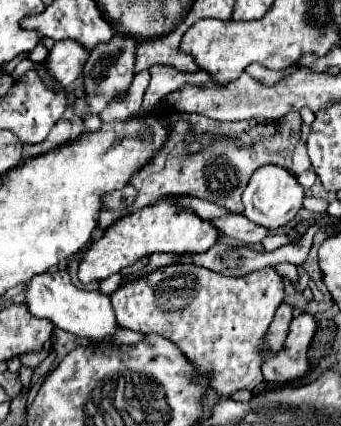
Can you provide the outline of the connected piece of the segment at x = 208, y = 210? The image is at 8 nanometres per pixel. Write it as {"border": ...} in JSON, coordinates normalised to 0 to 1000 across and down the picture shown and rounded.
{"border":[[[531,462],[525,472],[531,472],[537,481],[572,491],[578,505],[589,505],[589,514],[607,514],[607,519],[654,514],[654,509],[672,509],[672,505],[695,505],[695,500],[683,500],[683,495],[654,495],[648,486],[630,486],[625,477],[607,477],[607,472],[589,472],[589,467],[572,467],[572,462]]]}

